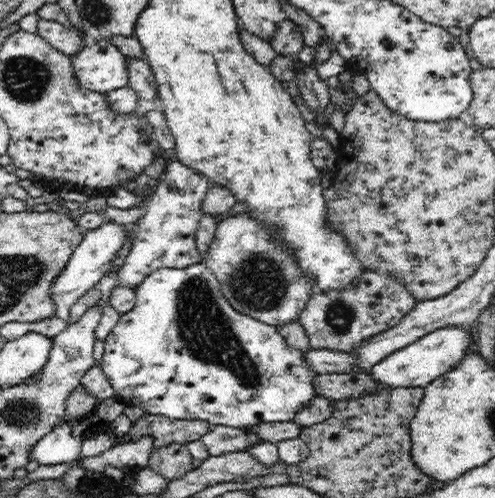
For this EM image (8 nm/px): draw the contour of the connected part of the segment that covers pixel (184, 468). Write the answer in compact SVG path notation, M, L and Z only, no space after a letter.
M172 443L150 454L150 467L172 481L193 470L193 458L186 445Z

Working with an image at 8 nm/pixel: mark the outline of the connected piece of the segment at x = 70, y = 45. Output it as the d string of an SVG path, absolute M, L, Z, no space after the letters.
M38 19L37 33L41 36L50 46L53 46L61 53L68 55L75 55L82 50L80 37L74 28L68 28L62 23L48 20Z

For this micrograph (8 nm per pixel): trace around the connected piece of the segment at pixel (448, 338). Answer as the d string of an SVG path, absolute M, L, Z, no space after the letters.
M448 325L434 329L420 338L408 343L408 346L397 350L380 360L370 370L372 377L385 388L425 387L436 378L456 369L468 354L472 340L472 330L464 326Z

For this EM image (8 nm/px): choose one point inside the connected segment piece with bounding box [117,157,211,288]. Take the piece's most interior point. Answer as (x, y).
(165, 238)

